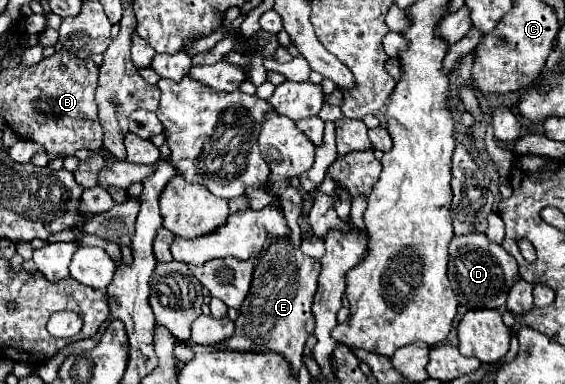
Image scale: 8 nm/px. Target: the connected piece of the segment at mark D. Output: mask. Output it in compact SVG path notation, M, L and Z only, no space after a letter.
M483 233L455 235L449 243L449 281L459 305L469 309L501 309L513 281L519 277L517 263L507 255L501 245L489 241Z

